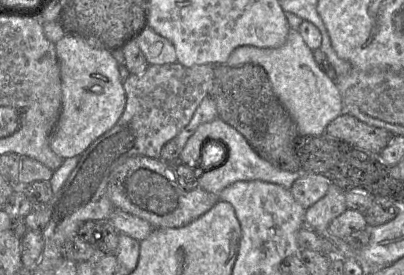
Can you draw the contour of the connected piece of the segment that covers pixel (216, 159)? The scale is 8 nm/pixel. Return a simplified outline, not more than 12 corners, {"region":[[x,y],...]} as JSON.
{"region":[[219,117],[179,159],[214,194],[237,181],[290,189],[305,174],[276,168]]}

